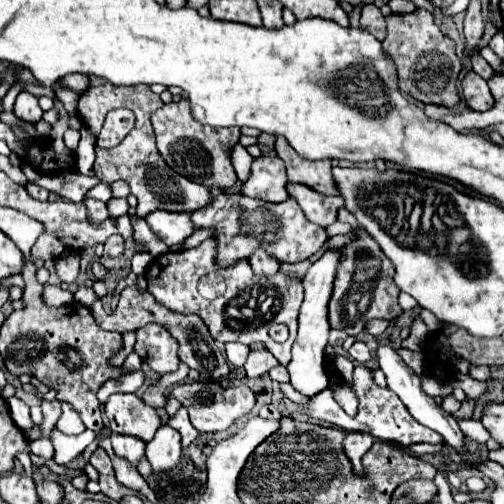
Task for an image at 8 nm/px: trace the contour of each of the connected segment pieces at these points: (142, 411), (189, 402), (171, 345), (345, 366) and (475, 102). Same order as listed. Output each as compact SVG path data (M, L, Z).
M112 394L104 410L112 432L134 436L144 442L150 442L162 426L158 412L144 404L136 394Z
M186 382L178 384L172 394L182 402L182 406L190 414L192 426L204 434L204 432L218 432L218 430L228 430L238 418L250 414L250 410L256 404L256 394L248 386L222 386L220 382Z
M158 324L144 326L136 332L134 350L160 376L174 372L180 364L178 342L174 342L174 338L170 338L170 332Z
M336 356L336 368L340 372L340 376L348 382L352 382L352 372L354 372L354 362L346 356Z
M468 72L464 82L462 82L462 92L466 98L466 104L472 110L488 110L494 106L494 98L488 90L488 84L476 74L476 72Z

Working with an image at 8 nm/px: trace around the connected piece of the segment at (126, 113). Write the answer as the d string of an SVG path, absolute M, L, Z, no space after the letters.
M118 108L108 112L106 122L96 138L96 146L98 148L114 148L118 146L126 134L134 128L134 114L126 108Z

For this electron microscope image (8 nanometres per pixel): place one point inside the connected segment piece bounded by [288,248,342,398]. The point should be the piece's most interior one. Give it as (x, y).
(307, 373)

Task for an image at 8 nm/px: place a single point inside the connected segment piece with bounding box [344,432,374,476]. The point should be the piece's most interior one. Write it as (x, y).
(356, 444)

